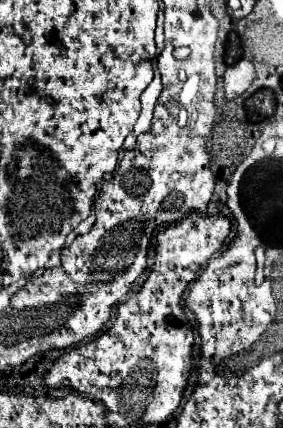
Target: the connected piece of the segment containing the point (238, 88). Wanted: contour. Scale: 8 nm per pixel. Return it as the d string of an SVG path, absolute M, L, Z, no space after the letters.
M246 59L228 67L224 73L224 95L226 95L226 99L236 99L238 95L242 95L250 87L252 79L254 79L254 65Z

